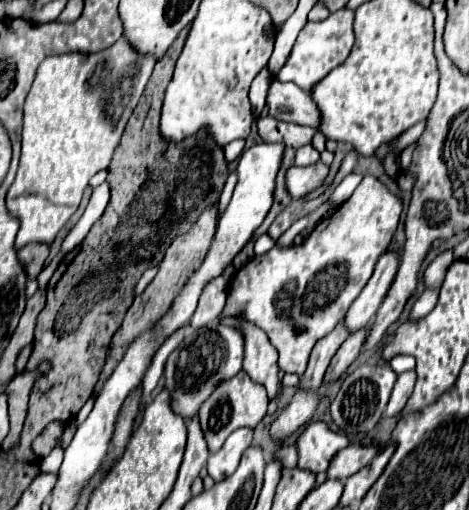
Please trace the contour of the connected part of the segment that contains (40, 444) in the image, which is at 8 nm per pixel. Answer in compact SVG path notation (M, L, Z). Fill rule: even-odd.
M52 422L46 426L46 430L32 442L32 450L36 450L36 454L50 454L50 450L58 444L60 434L64 432L64 424L62 422Z

